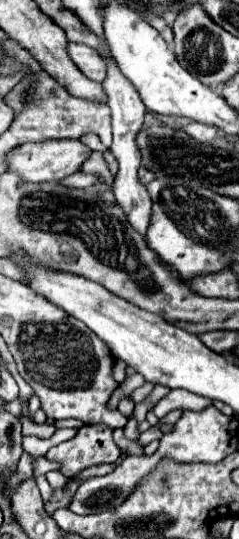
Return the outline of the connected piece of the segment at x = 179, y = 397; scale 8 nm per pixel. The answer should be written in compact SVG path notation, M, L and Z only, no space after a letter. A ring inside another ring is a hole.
M170 390L170 394L164 396L154 406L154 414L158 418L162 418L162 416L166 416L172 410L194 410L194 408L204 410L206 404L212 404L212 400L202 398L202 396L196 396L196 394L188 392L188 390Z

